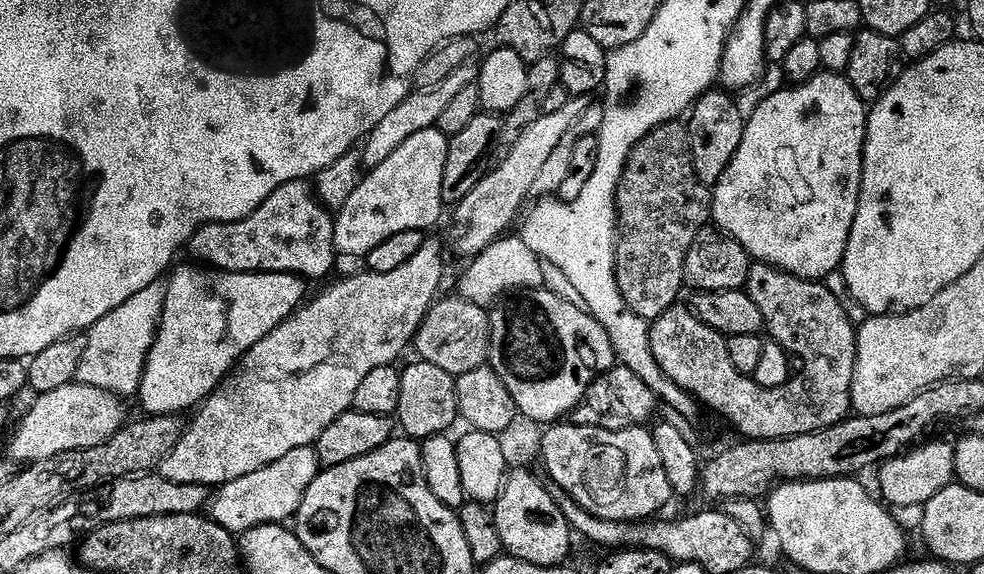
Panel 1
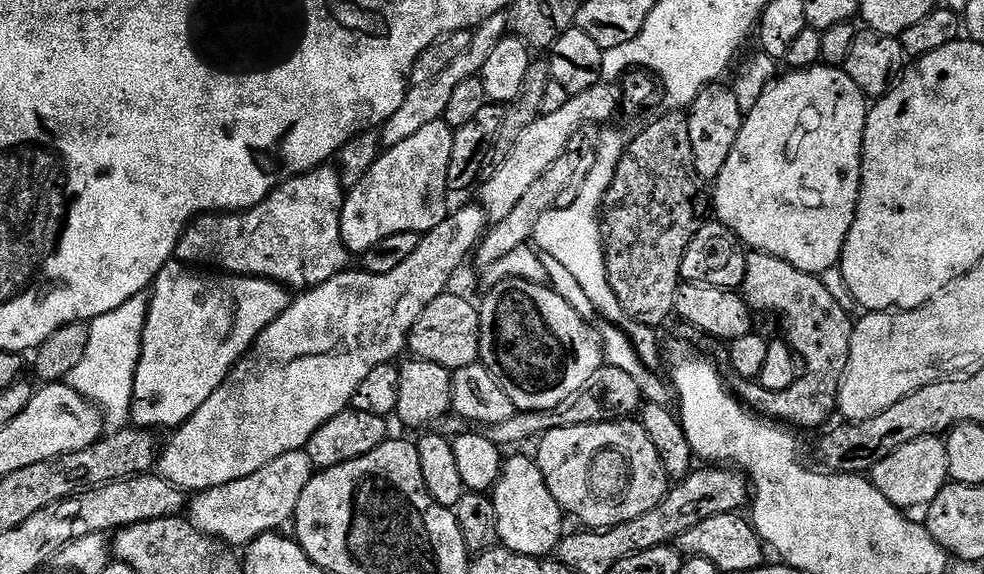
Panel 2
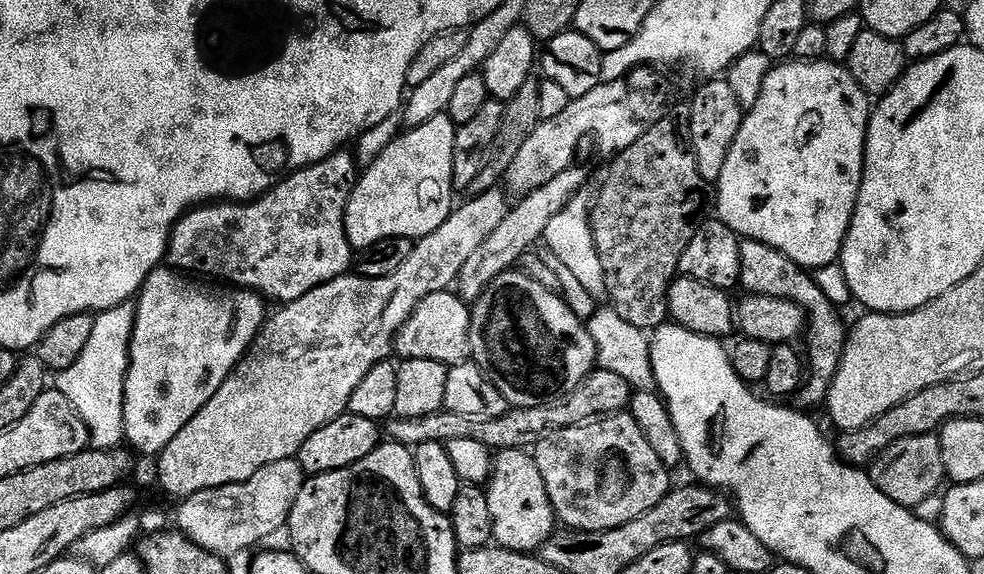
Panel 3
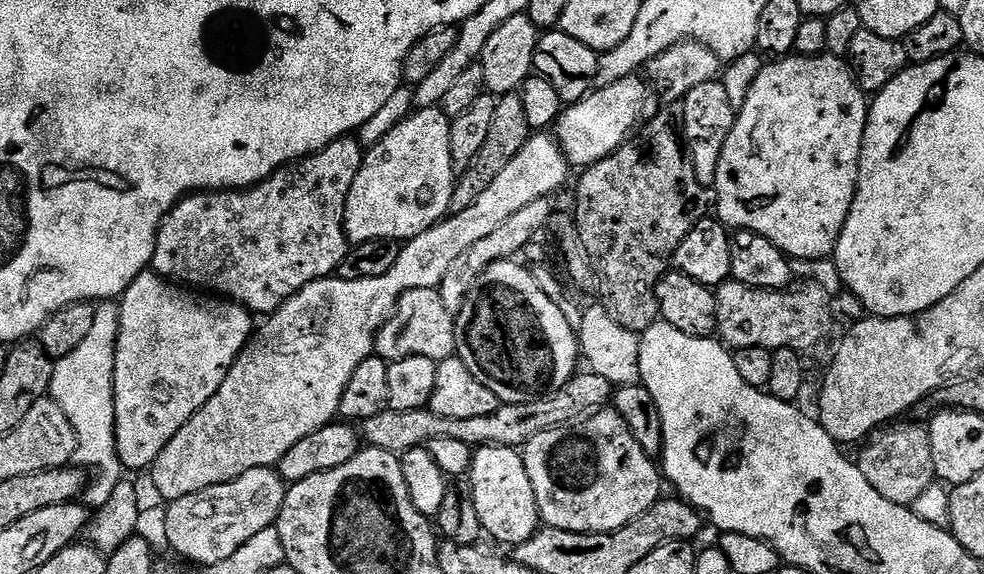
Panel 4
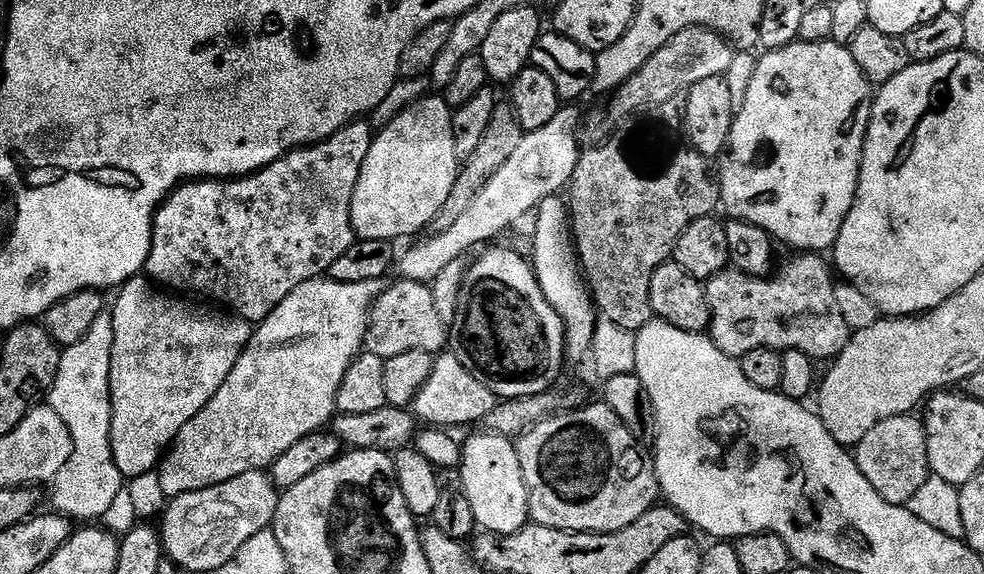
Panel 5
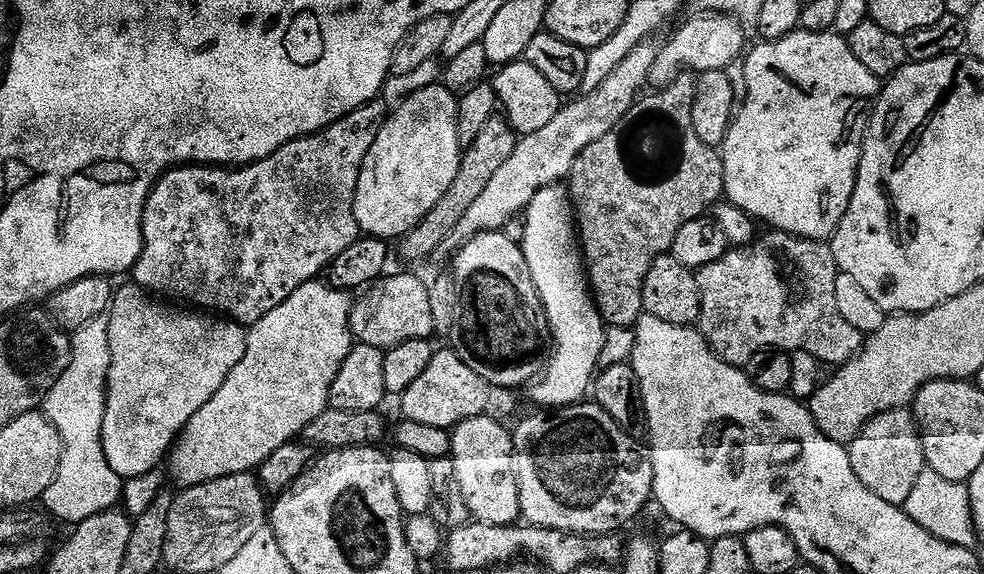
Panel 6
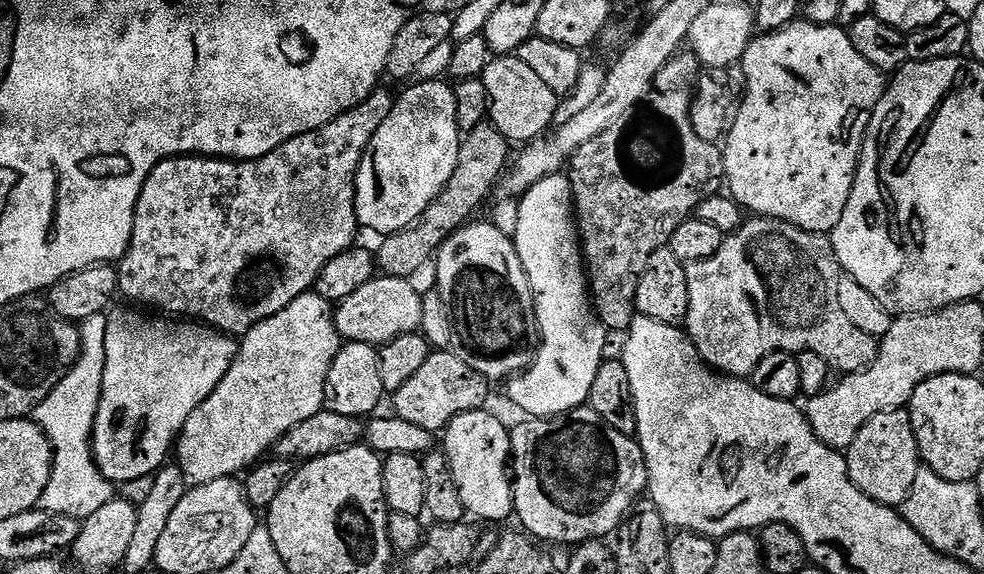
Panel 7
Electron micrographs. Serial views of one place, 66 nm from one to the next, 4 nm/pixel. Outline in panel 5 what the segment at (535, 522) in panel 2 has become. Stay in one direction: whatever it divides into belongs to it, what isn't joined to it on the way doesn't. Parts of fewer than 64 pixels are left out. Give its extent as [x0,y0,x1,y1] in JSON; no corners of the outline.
[458,435,530,536]

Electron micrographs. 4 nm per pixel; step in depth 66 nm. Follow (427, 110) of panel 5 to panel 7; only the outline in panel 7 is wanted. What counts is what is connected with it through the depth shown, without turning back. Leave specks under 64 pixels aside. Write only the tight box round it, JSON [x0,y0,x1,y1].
[356,79,462,234]

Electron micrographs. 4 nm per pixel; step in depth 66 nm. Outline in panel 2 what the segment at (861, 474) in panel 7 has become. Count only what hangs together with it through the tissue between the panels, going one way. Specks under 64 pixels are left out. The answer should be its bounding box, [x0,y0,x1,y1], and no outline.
[870,436,949,510]

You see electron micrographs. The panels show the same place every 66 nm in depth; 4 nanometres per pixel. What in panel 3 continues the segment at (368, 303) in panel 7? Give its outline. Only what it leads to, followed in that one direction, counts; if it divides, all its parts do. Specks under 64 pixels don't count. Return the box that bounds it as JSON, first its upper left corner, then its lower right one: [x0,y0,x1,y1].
[394,290,472,365]

